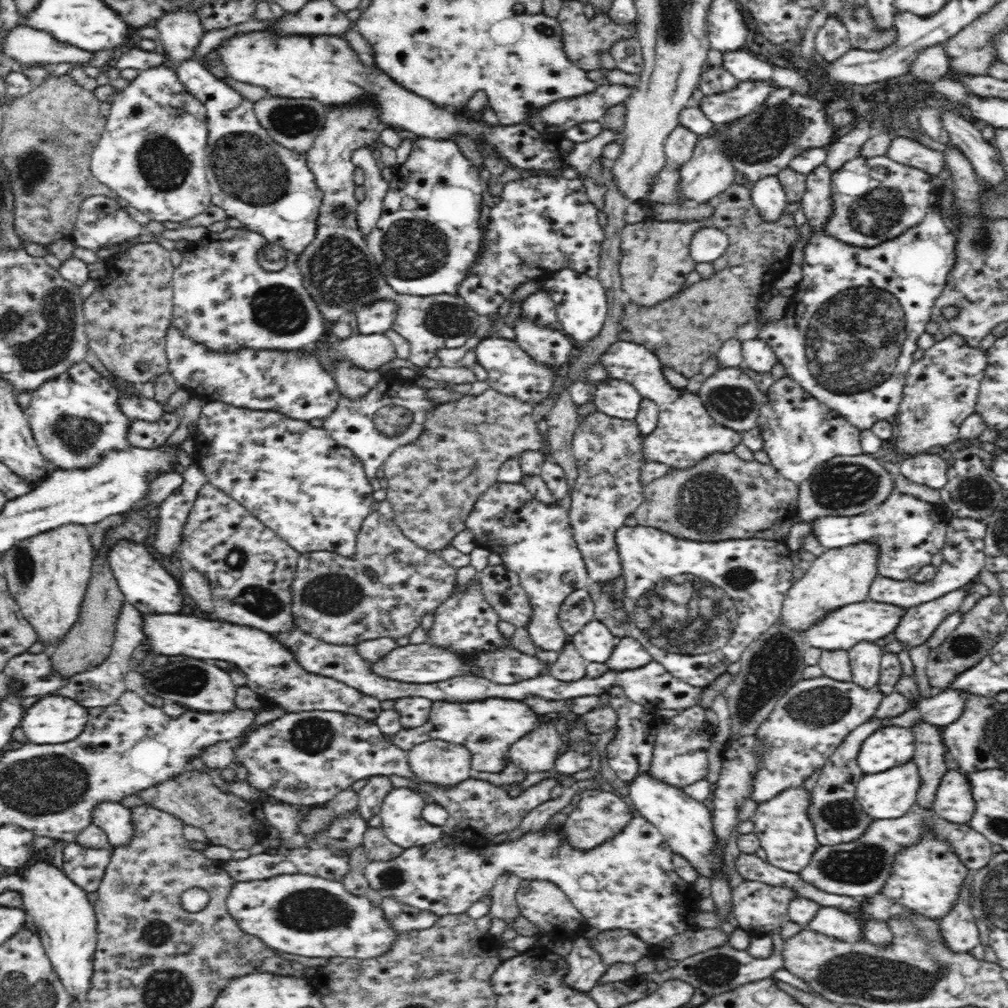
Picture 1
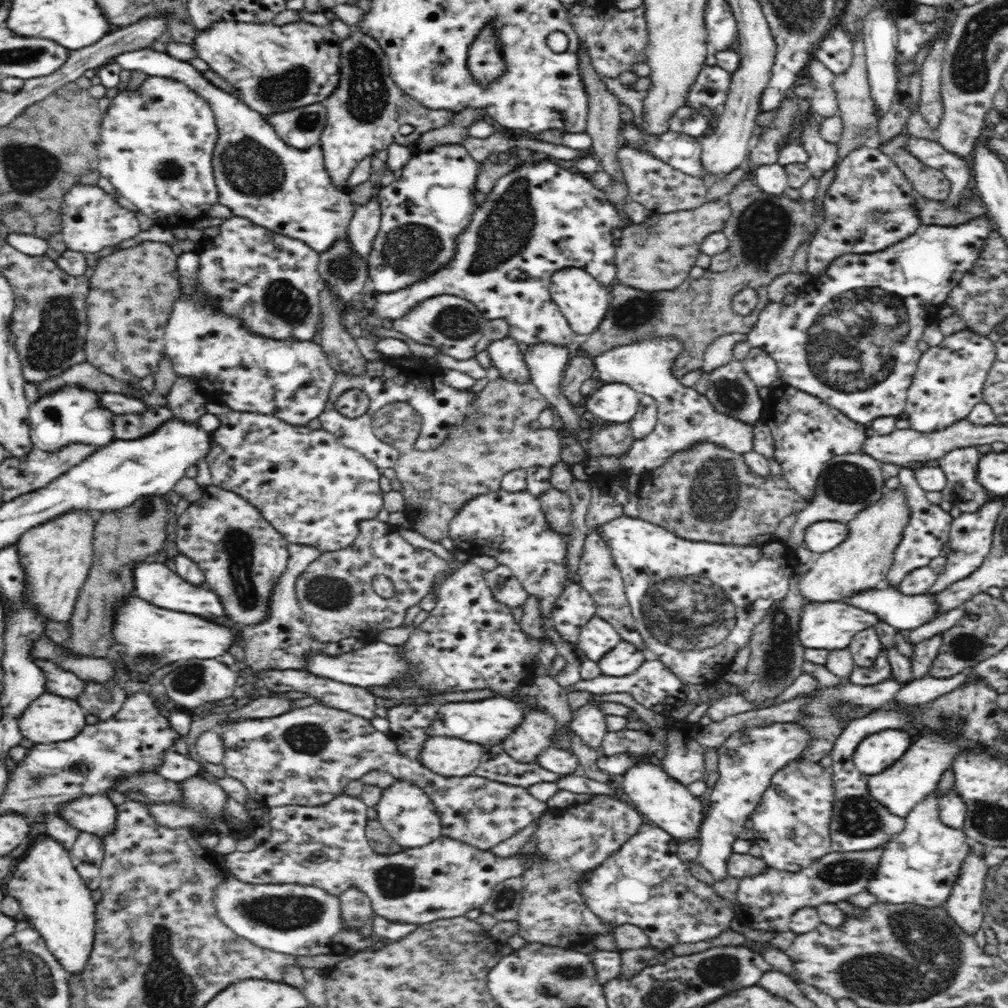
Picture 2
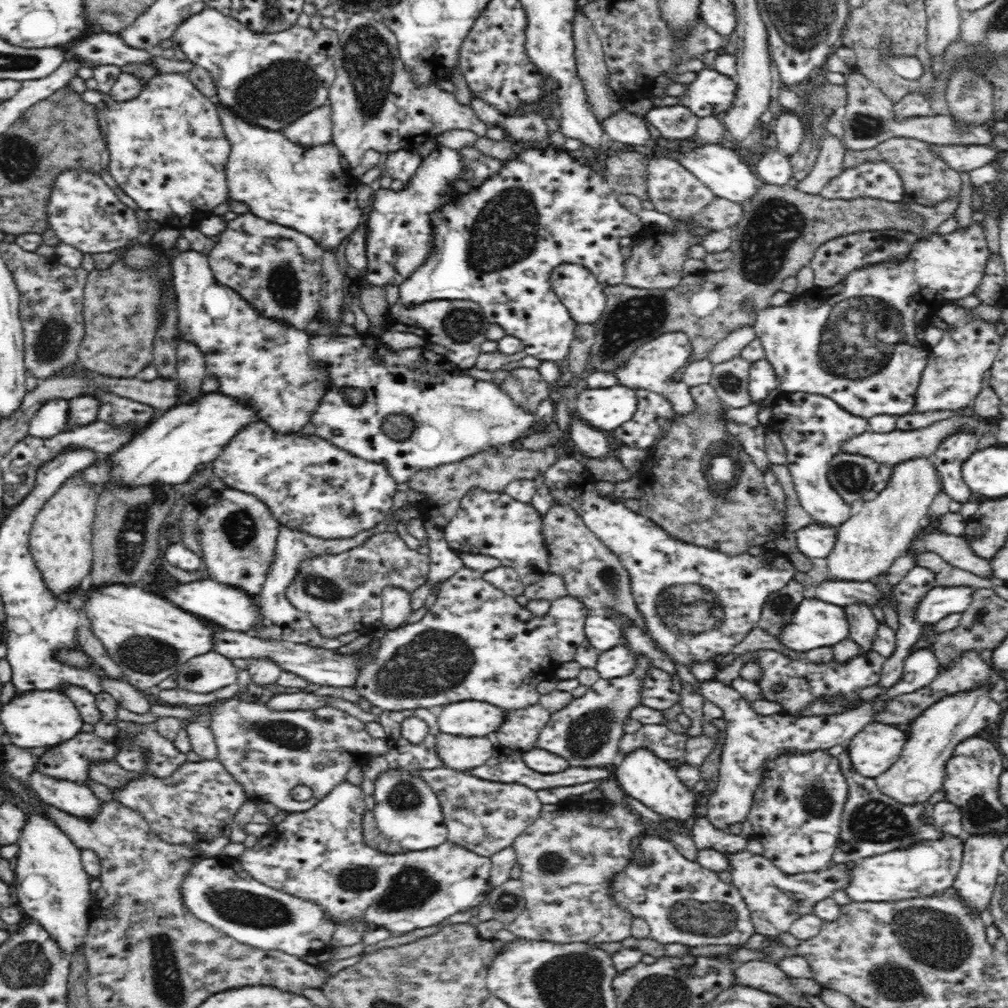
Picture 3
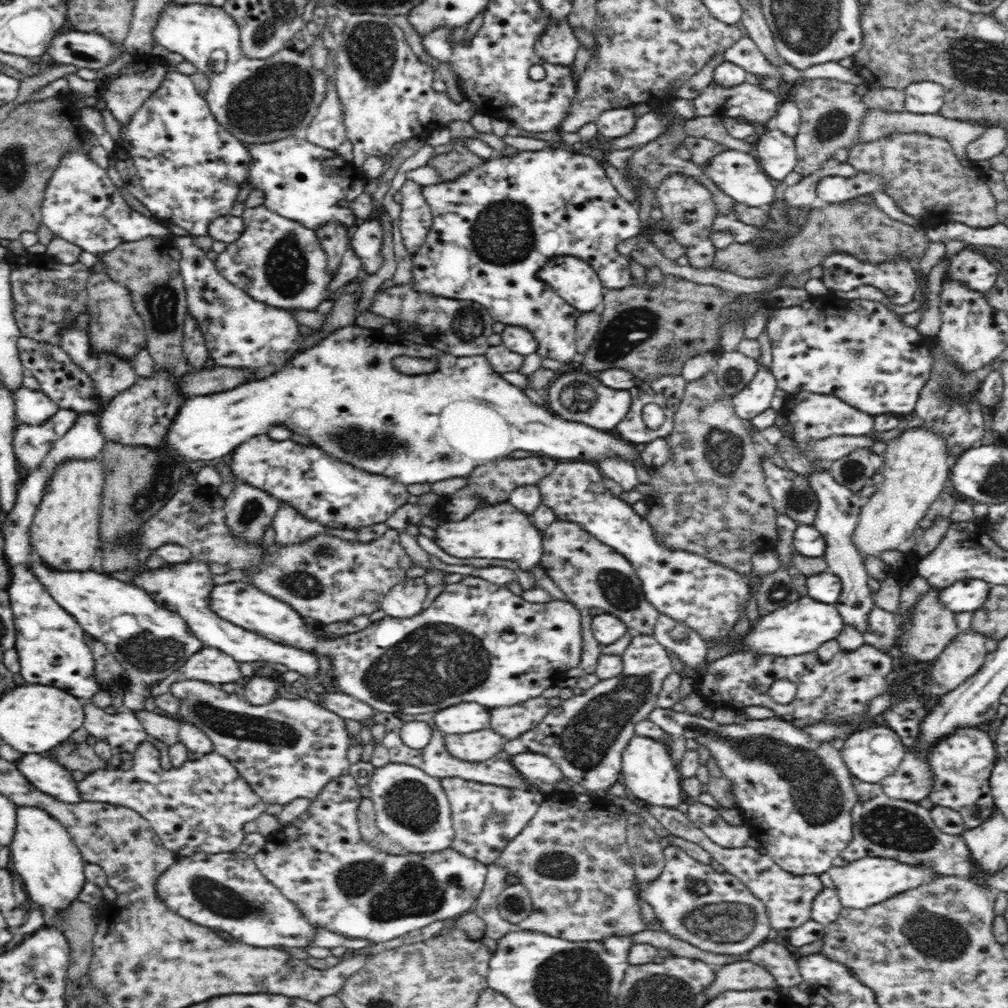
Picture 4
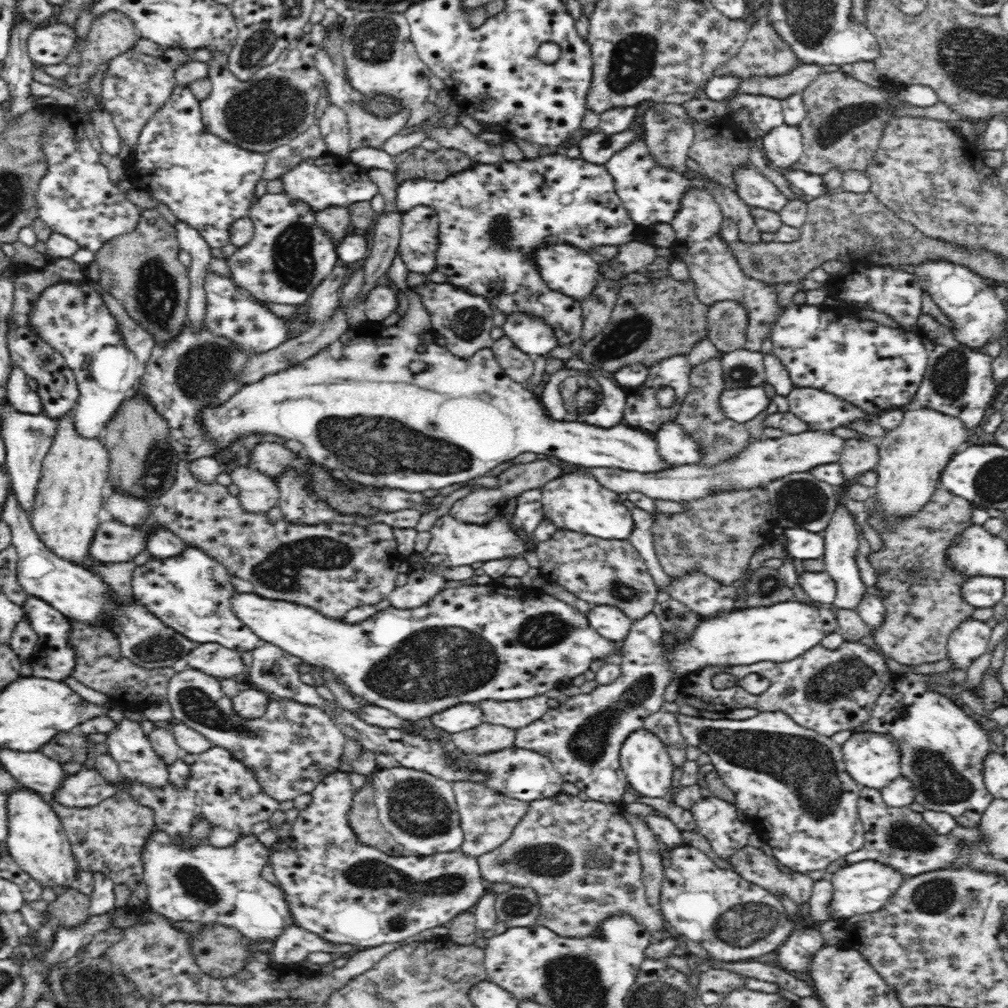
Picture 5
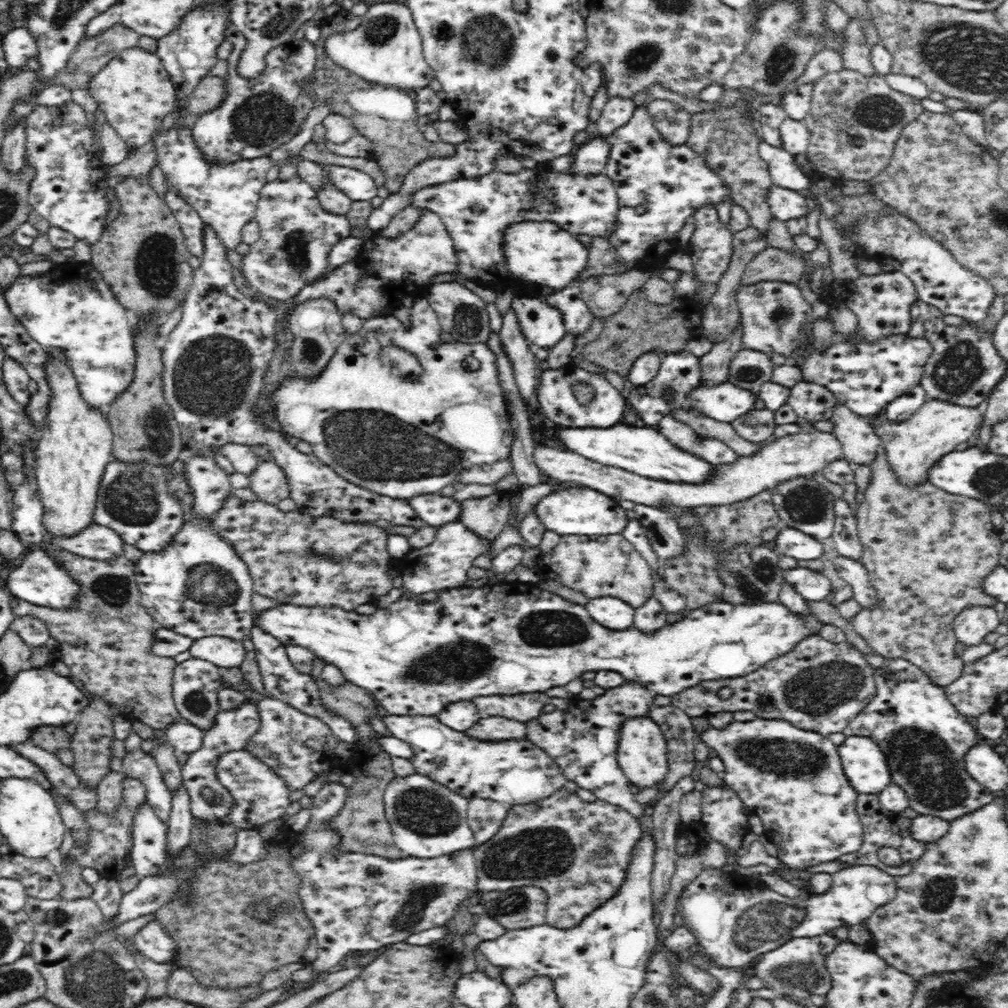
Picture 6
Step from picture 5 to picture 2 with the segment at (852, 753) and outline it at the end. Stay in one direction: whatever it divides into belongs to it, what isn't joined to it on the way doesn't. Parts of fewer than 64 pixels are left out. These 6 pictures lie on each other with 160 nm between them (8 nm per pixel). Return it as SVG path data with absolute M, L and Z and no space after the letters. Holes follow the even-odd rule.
M888 729L866 736L857 744L852 758L861 774L873 776L892 767L915 739L914 733L900 729Z

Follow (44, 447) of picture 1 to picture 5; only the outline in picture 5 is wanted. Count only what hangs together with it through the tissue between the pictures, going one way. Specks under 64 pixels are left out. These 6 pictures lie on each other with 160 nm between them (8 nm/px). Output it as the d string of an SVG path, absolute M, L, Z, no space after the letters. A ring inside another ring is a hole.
M13 366L6 382L7 402L22 414L43 414L40 395L28 387L26 373L18 366Z

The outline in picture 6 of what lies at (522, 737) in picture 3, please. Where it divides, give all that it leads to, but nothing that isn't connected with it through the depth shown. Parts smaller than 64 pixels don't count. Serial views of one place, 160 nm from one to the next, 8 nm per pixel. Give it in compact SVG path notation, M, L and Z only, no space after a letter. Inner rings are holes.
M518 694L518 696L480 696L474 700L474 704L478 706L478 710L486 716L504 716L510 720L520 720L520 722L528 722L536 716L542 714L542 708L550 702L550 698L546 694Z

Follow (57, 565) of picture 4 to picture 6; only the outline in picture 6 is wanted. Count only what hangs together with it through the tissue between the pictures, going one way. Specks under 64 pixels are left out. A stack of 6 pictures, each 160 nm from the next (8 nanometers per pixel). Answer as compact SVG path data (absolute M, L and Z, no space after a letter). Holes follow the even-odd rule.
M48 349L49 351L49 362L46 364L45 372L46 372L46 381L48 381L48 387L52 389L50 392L50 400L48 400L48 414L46 414L43 419L43 427L40 431L40 438L38 440L38 444L36 444L36 482L37 489L39 490L39 495L43 504L44 514L43 514L43 525L45 528L45 532L49 532L49 534L53 534L53 536L76 536L78 532L82 532L84 528L88 528L93 524L92 516L94 514L94 508L96 504L96 496L98 494L98 488L100 488L100 482L102 480L102 476L104 474L104 470L106 466L108 466L108 462L112 462L115 460L113 458L113 435L112 429L110 429L110 422L106 421L105 413L102 413L100 410L94 410L90 408L86 401L83 399L83 396L80 394L78 388L78 382L76 377L73 375L72 370L68 367L68 361L66 361L66 356L64 355L64 351L60 351L60 349Z

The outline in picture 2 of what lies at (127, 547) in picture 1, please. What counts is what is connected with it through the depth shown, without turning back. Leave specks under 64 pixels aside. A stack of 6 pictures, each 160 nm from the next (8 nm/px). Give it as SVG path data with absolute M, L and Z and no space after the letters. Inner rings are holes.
M140 561L134 566L134 595L142 600L147 600L150 604L176 610L176 612L188 612L188 614L198 614L206 618L216 618L224 616L224 608L219 596L216 596L214 590L207 586L196 585L184 580L170 568L160 561Z

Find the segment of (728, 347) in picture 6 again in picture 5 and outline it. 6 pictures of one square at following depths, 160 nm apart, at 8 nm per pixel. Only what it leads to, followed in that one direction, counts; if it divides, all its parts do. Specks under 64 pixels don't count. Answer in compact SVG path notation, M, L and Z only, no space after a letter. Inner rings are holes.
M719 352L716 359L693 368L690 372L686 398L680 405L680 410L674 421L702 447L703 455L698 463L704 466L716 466L718 462L734 458L738 452L742 452L753 441L750 439L744 423L735 423L724 415L724 411L719 410L718 400L720 400L722 391L725 390L722 371L724 355Z

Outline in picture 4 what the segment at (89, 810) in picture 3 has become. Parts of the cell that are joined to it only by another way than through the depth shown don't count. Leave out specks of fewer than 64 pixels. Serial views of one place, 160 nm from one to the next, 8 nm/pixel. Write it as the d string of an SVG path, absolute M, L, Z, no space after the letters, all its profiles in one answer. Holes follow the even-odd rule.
M45 754L22 756L16 766L40 792L67 804L83 802L72 770L57 764Z

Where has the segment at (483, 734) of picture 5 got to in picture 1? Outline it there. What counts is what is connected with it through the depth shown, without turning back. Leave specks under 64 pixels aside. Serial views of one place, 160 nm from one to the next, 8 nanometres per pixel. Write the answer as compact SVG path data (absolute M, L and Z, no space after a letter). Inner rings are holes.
M432 739L407 751L414 777L434 787L456 787L473 776L471 752L460 744Z

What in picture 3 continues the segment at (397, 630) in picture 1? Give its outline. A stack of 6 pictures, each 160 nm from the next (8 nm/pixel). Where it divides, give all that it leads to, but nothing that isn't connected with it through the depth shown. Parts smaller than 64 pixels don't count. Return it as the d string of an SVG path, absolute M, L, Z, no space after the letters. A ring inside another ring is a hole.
M394 529L372 535L366 542L346 552L312 556L304 560L297 576L286 588L286 599L301 610L324 638L336 638L346 632L362 630L364 626L373 625L382 618L381 592L384 587L398 587L412 592L429 582L429 555L424 555L409 548Z

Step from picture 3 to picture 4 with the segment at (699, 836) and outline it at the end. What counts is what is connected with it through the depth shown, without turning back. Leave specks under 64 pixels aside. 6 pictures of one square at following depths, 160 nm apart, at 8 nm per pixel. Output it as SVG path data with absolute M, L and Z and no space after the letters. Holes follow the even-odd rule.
M699 801L691 802L687 811L688 818L694 827L702 830L702 833L712 842L722 848L742 848L748 846L748 840L752 837L752 828L747 824L743 826L728 825L714 807L705 806Z

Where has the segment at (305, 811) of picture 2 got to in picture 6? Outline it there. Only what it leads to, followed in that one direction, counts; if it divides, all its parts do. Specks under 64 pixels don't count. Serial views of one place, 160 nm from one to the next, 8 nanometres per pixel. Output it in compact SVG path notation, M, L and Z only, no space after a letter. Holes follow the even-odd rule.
M327 782L320 788L320 792L312 800L310 821L306 829L299 833L300 845L304 847L304 852L291 858L292 870L299 874L297 891L300 903L308 921L312 923L317 940L318 957L311 966L318 976L337 969L348 954L357 950L378 953L388 945L406 941L412 933L422 932L434 926L446 926L454 918L458 906L478 891L473 849L431 859L406 857L396 862L372 854L341 852L341 837L329 828L328 822L338 817L346 798L347 788L341 783Z

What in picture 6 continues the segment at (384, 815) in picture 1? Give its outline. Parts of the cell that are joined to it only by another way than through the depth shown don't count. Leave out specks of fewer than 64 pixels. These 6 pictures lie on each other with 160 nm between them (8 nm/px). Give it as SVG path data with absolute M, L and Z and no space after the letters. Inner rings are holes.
M417 772L404 778L396 776L384 792L385 816L391 826L395 846L402 856L431 859L442 855L452 855L454 852L474 849L476 839L468 824L469 800L460 794L449 790L438 782Z

